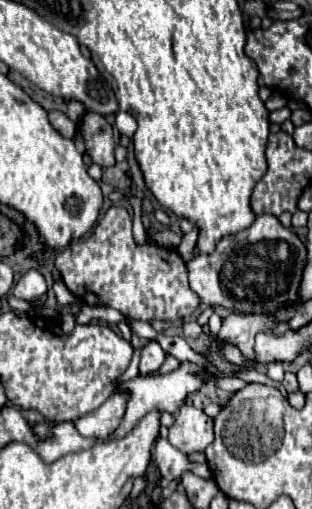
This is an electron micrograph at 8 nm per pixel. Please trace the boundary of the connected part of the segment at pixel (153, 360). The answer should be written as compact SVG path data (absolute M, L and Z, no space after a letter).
M149 342L145 348L143 348L143 354L141 354L141 364L139 364L139 370L141 374L153 374L153 372L159 372L159 368L163 366L167 354L165 350L157 344L157 342Z

